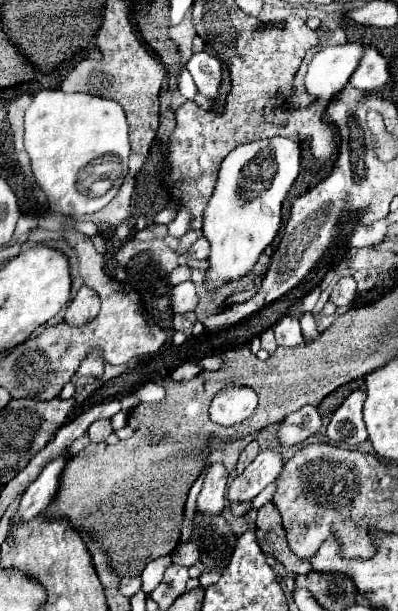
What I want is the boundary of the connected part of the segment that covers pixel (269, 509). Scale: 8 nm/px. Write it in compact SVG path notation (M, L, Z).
M267 502L257 512L257 540L265 554L273 554L277 562L281 562L293 574L309 574L313 568L307 560L297 558L285 538L285 530L281 526L281 516L273 502Z

